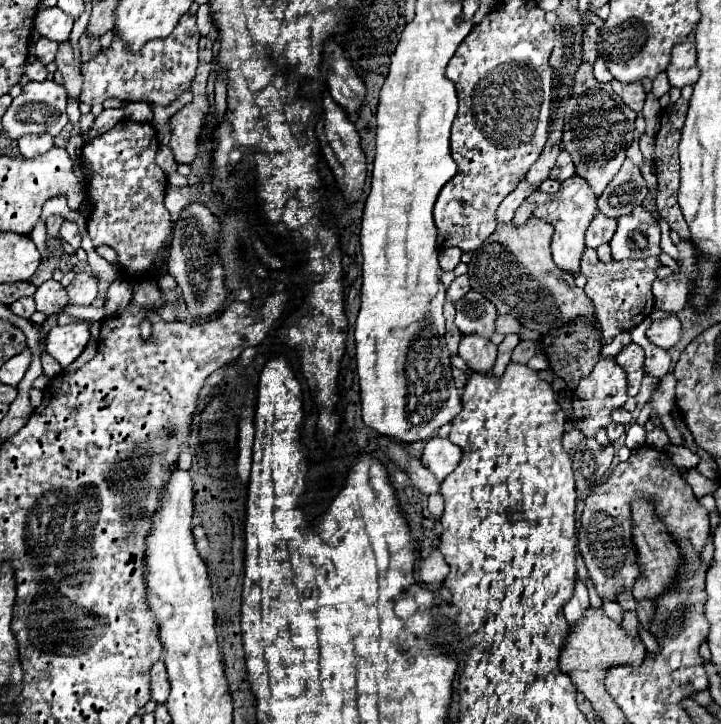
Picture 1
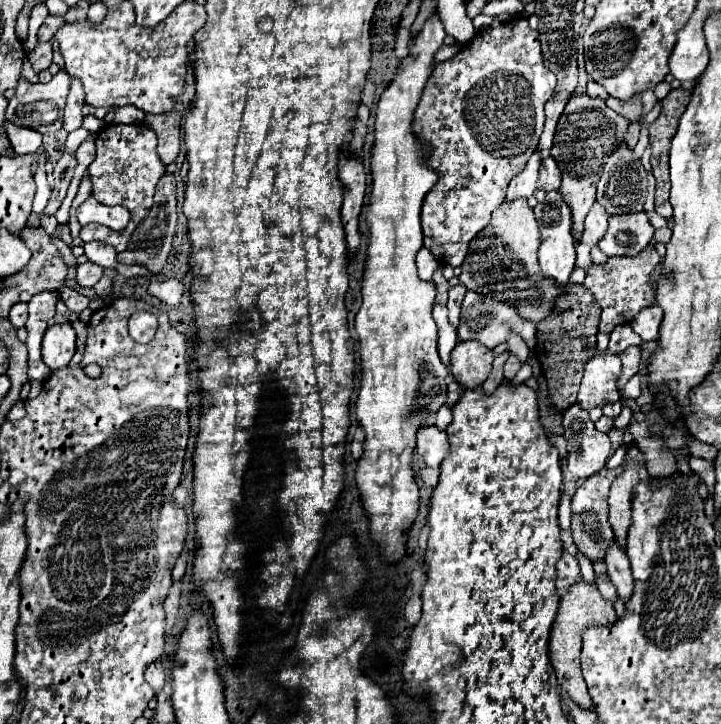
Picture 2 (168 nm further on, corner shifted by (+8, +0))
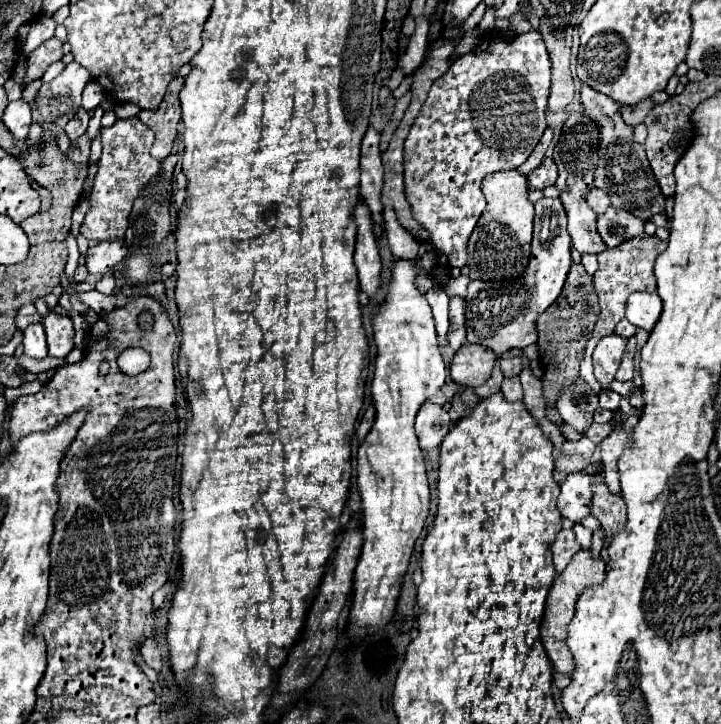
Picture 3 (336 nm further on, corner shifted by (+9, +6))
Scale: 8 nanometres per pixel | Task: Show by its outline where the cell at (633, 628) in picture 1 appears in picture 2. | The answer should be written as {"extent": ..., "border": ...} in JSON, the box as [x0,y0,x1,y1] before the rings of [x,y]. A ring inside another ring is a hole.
{"extent":[597,576,617,602],"border":[[[597,576],[597,588],[607,596],[607,600],[615,602],[617,590],[615,590],[615,586],[611,584],[611,580],[607,580],[607,578],[603,578],[603,576]]]}

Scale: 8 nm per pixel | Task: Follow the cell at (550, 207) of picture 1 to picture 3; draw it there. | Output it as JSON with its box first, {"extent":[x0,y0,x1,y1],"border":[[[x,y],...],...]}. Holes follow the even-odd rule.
{"extent":[466,198,570,354],"border":[[[540,198],[536,204],[532,258],[520,284],[494,284],[472,280],[466,296],[468,342],[492,348],[504,354],[510,348],[526,348],[538,340],[536,320],[558,298],[570,270],[570,234],[566,230],[566,212],[560,198]]]}

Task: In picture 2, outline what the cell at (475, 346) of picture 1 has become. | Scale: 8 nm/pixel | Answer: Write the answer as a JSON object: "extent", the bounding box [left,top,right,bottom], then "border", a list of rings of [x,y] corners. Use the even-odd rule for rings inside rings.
{"extent":[451,342,493,390],"border":[[[459,342],[451,352],[451,374],[463,388],[475,390],[487,380],[493,358],[493,352],[483,344]]]}

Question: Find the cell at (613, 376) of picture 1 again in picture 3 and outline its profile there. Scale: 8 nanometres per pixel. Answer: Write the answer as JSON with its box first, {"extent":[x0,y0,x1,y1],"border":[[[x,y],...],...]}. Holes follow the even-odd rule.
{"extent":[592,334,626,390],"border":[[[610,334],[598,342],[598,346],[592,354],[594,376],[604,390],[608,390],[614,380],[614,374],[620,366],[620,358],[624,354],[624,348],[626,348],[626,338]]]}

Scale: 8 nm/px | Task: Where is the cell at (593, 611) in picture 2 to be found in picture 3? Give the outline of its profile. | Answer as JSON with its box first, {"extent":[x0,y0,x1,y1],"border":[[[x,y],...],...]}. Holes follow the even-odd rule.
{"extent":[540,550,606,676],"border":[[[580,550],[572,558],[572,562],[566,566],[566,570],[556,576],[556,580],[550,588],[550,594],[548,594],[548,600],[546,600],[546,610],[544,610],[544,620],[540,624],[540,636],[542,636],[544,650],[546,650],[548,658],[552,660],[556,672],[560,672],[564,676],[574,674],[574,666],[576,666],[574,658],[572,658],[572,652],[568,650],[566,640],[564,640],[568,636],[568,622],[570,622],[572,614],[576,614],[576,600],[584,592],[584,588],[604,582],[604,574],[606,574],[606,564],[602,560],[594,560],[588,554],[588,550]]]}

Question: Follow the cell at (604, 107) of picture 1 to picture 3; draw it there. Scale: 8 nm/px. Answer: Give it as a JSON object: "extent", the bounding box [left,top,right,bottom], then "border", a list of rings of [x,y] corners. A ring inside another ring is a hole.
{"extent":[554,112,606,254],"border":[[[574,112],[566,118],[560,138],[554,146],[554,162],[558,166],[558,180],[556,180],[556,188],[560,190],[560,200],[566,208],[568,214],[568,232],[572,236],[572,246],[580,252],[580,254],[600,254],[602,250],[606,250],[598,230],[596,230],[596,214],[588,208],[586,202],[586,194],[588,190],[592,190],[592,180],[594,180],[594,170],[596,170],[596,162],[598,162],[598,148],[600,148],[600,128],[594,126],[594,120],[588,118],[584,112]]]}

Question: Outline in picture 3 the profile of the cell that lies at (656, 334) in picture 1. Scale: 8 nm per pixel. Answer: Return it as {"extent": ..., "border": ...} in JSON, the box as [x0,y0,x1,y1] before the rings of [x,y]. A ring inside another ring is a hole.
{"extent":[626,292,662,330],"border":[[[634,292],[628,302],[626,302],[626,318],[642,328],[642,330],[652,330],[654,324],[658,322],[662,312],[662,300],[658,294],[646,294],[646,292]]]}

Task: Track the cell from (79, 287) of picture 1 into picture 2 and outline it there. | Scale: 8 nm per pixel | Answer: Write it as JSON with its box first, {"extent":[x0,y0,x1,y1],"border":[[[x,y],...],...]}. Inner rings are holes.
{"extent":[77,262,103,288],"border":[[[83,262],[77,266],[77,282],[83,288],[91,288],[99,282],[99,278],[103,276],[103,266],[95,264],[95,262]]]}

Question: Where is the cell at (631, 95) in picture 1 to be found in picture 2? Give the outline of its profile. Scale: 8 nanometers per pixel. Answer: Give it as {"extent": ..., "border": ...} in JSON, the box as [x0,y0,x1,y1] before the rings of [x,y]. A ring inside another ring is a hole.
{"extent":[619,96,643,122],"border":[[[633,96],[633,100],[627,100],[623,102],[619,114],[623,118],[627,118],[629,122],[639,122],[641,120],[641,114],[643,114],[643,104],[641,104],[641,98],[639,96]]]}

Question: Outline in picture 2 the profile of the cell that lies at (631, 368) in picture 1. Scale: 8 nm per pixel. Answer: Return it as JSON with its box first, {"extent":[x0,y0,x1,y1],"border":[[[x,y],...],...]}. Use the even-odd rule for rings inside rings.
{"extent":[617,346,641,388],"border":[[[639,346],[627,348],[621,354],[621,360],[623,360],[623,370],[621,370],[621,376],[617,380],[619,388],[623,388],[629,382],[629,378],[633,378],[637,374],[637,370],[639,370],[639,362],[641,362],[641,350],[639,350]]]}

